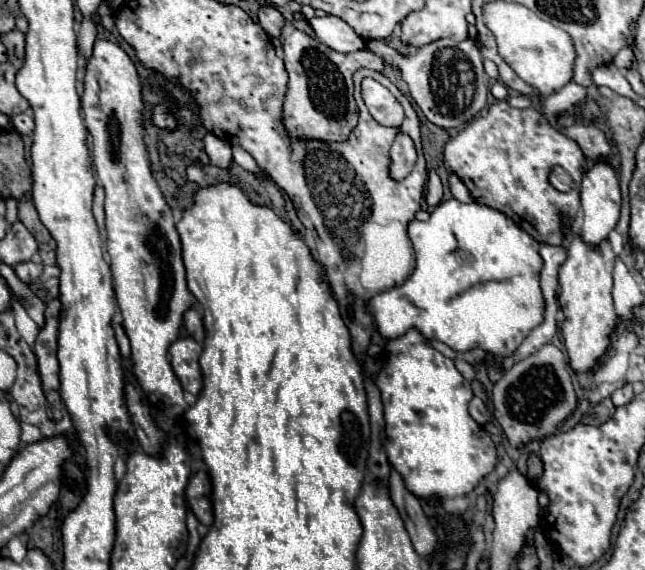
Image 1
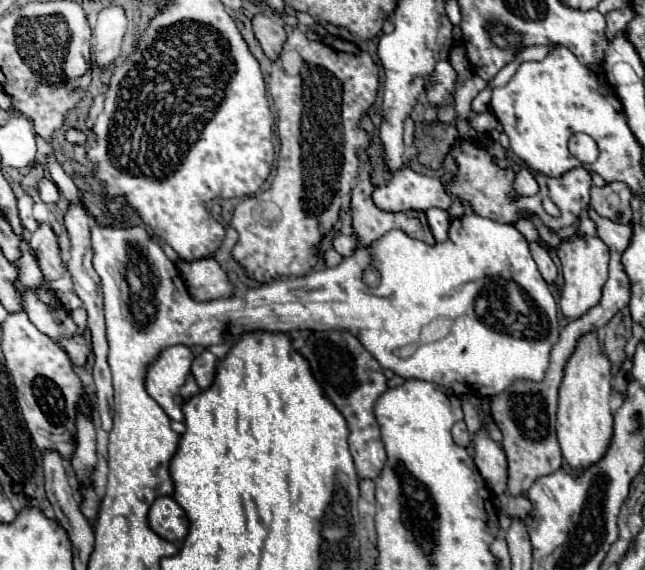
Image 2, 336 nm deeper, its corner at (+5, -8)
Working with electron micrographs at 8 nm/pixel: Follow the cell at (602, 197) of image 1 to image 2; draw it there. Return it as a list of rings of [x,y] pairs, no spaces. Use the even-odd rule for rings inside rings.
[[[572,233],[560,241],[560,247],[554,249],[554,253],[562,263],[562,277],[564,277],[564,287],[560,293],[560,309],[570,319],[580,317],[600,301],[602,285],[608,279],[610,249],[606,249],[606,243],[596,235],[590,237]]]

